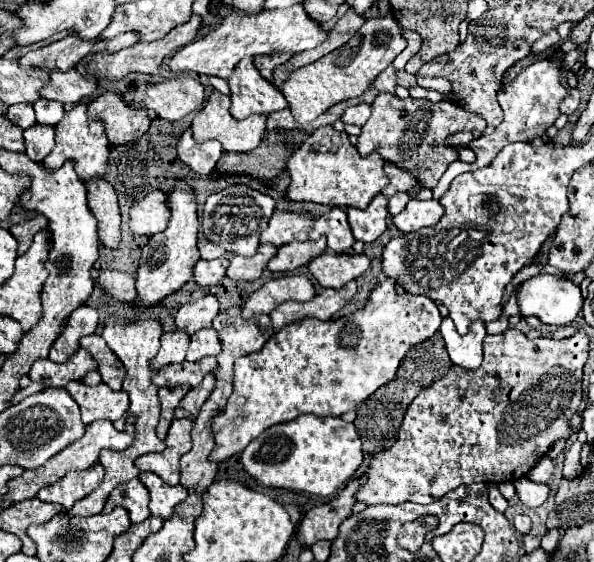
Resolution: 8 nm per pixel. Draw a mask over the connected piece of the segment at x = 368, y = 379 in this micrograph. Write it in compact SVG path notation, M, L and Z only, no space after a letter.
M386 278L368 294L366 304L354 314L326 322L316 318L300 320L292 326L286 326L274 334L262 350L236 360L234 392L228 398L224 412L214 420L214 434L220 432L220 444L210 454L212 462L224 462L226 458L242 452L254 438L258 438L260 432L274 424L294 420L302 414L342 416L344 412L354 410L360 402L396 376L406 352L428 340L440 328L440 322L442 316L438 306L430 298L406 290L400 292L398 278Z

